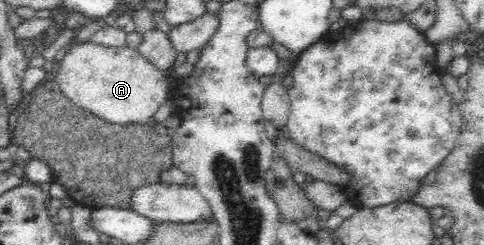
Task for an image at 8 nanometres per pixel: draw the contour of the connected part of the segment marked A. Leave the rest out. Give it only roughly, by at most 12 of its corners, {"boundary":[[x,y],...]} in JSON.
{"boundary":[[79,38],[59,56],[62,95],[112,124],[150,122],[165,74],[127,46]]}

